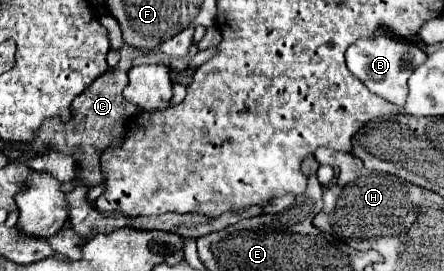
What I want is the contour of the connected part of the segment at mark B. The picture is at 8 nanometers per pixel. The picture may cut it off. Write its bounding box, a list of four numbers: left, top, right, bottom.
[345,35,427,105]

